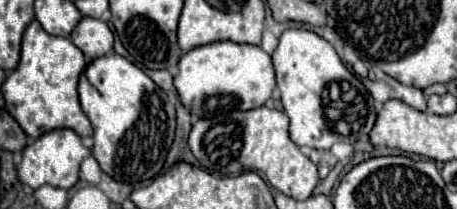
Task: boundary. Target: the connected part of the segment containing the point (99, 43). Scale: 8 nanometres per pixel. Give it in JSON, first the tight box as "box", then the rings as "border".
{"box":[72,18,114,60],"border":[[[82,18],[80,24],[72,30],[72,42],[84,52],[88,60],[100,58],[112,50],[114,36],[106,22],[96,18]]]}

